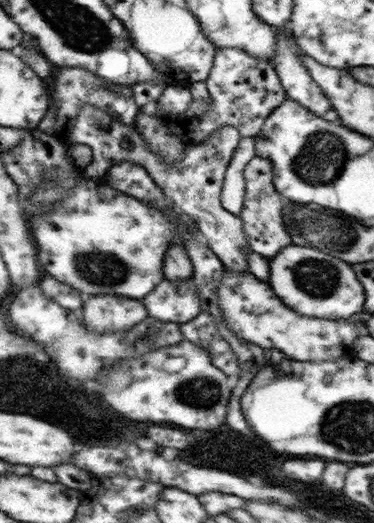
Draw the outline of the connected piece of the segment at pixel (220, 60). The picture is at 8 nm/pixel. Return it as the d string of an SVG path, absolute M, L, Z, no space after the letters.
M220 48L216 51L214 66L208 76L208 89L210 102L192 99L182 116L163 116L158 105L154 110L148 110L148 114L160 117L184 144L197 146L207 143L219 128L226 126L238 129L241 137L258 136L268 116L287 96L273 65L244 52L244 48Z

